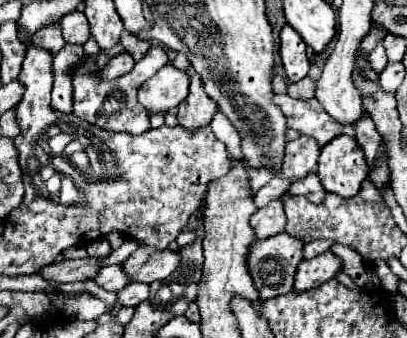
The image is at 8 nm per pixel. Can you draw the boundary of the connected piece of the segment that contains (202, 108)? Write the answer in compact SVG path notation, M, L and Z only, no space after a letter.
M191 67L187 69L187 75L191 77L191 87L187 99L177 107L177 121L181 127L197 131L211 123L217 111L217 103L203 91L203 83Z

